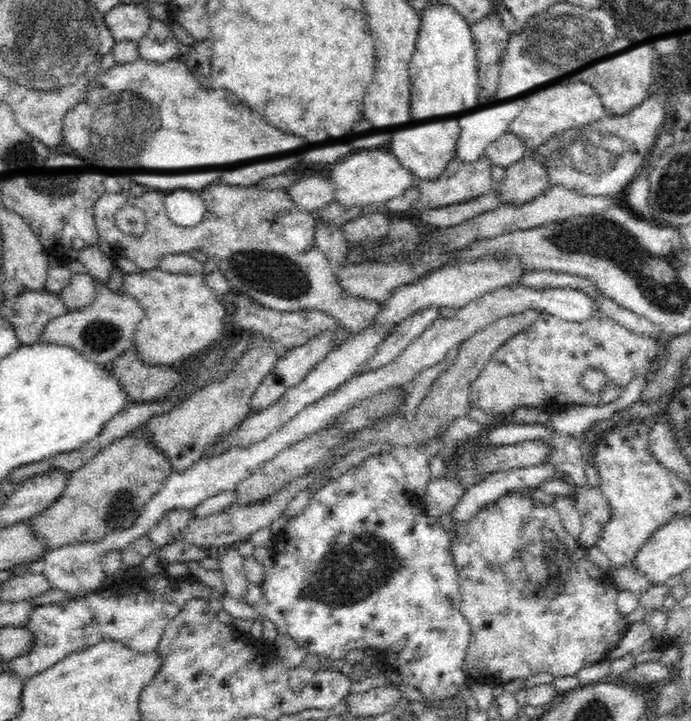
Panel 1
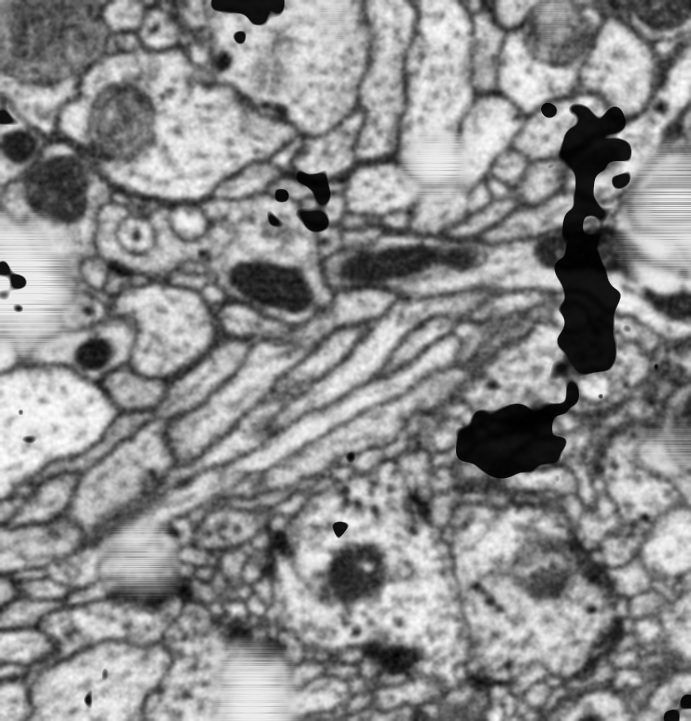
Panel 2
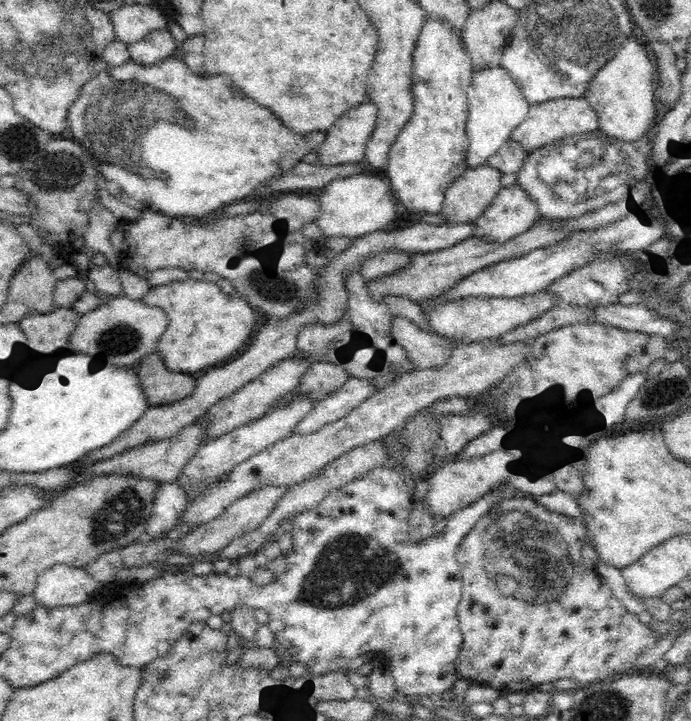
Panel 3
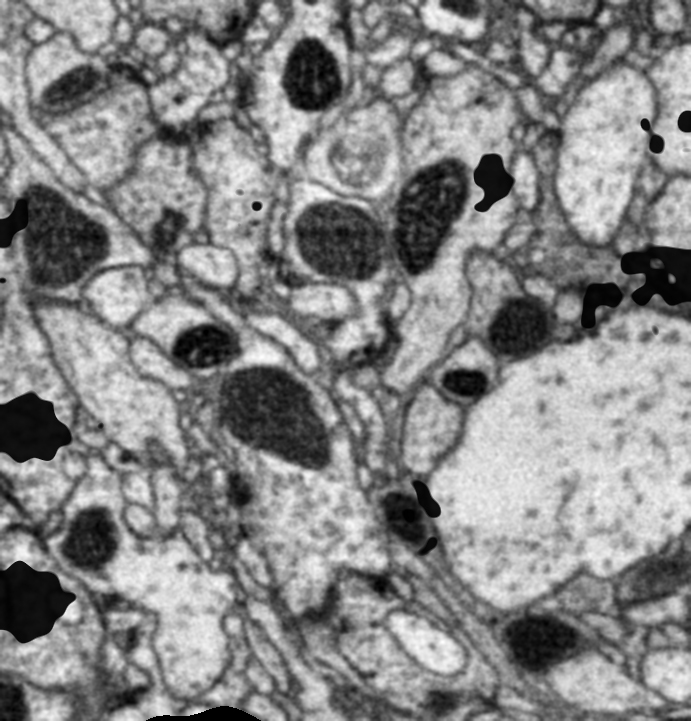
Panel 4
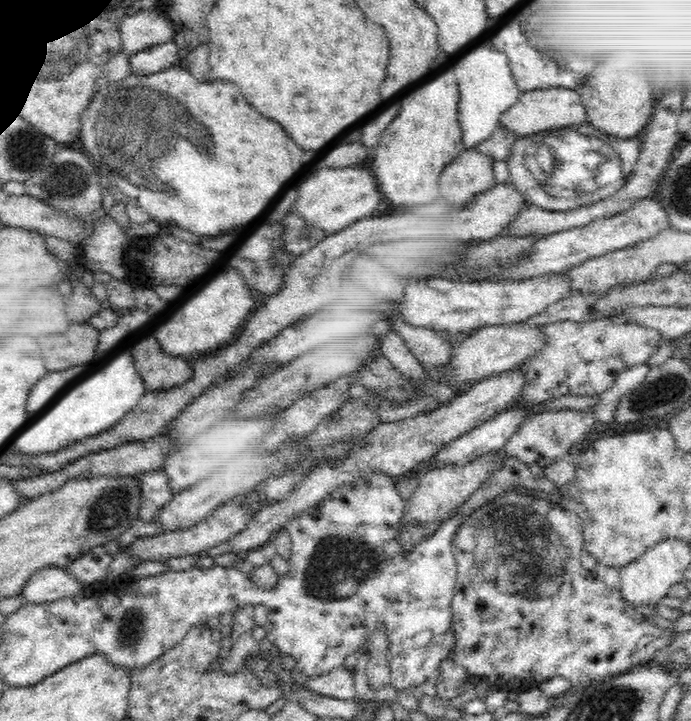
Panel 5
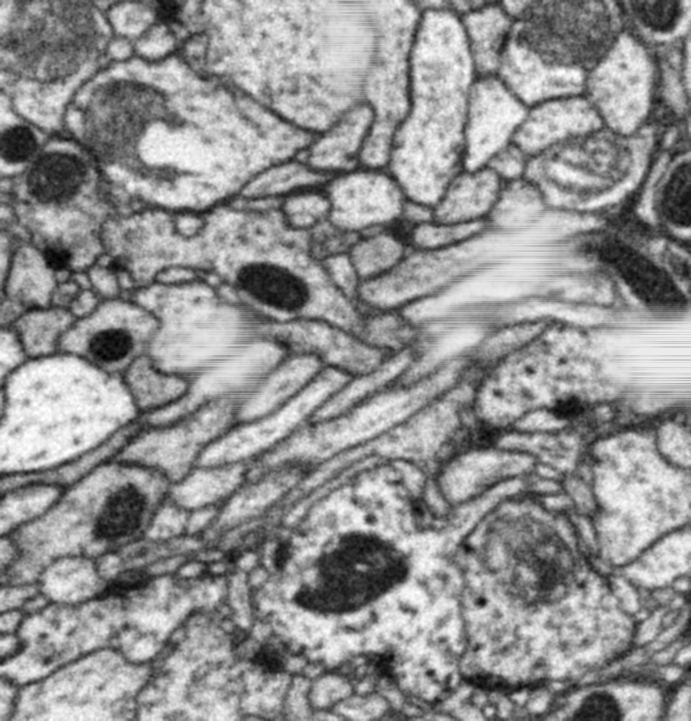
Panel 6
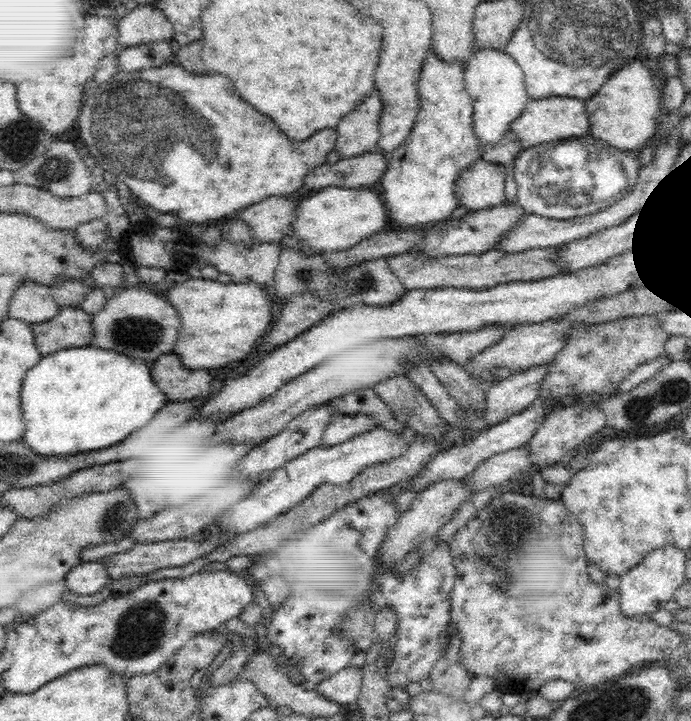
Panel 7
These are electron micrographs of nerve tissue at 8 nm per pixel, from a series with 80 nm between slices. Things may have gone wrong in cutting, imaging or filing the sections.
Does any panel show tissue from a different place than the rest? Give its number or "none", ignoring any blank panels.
4

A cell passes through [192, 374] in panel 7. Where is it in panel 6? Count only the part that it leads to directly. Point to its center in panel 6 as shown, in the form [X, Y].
[151, 390]

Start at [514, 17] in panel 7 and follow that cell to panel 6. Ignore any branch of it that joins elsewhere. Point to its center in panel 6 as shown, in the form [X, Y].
[488, 28]

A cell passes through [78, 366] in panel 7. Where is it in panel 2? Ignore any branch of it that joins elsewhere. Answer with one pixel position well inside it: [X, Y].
[36, 416]

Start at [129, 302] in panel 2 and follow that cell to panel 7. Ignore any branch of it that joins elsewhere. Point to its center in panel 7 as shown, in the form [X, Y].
[219, 323]

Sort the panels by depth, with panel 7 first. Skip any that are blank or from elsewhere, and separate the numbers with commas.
7, 5, 3, 6, 1, 2

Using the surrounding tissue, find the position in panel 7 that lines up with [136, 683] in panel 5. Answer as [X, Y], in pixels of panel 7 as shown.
[139, 686]

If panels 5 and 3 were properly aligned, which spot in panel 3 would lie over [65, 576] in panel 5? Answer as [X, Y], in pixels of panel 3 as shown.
[70, 582]

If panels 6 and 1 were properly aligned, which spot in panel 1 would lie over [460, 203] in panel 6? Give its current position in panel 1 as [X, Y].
[457, 186]

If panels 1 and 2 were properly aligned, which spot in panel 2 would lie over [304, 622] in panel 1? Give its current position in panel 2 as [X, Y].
[305, 626]

